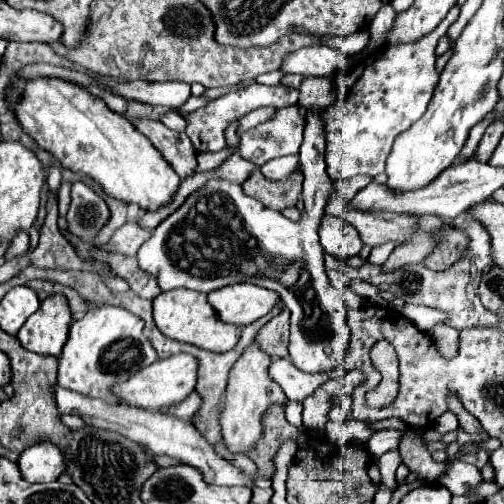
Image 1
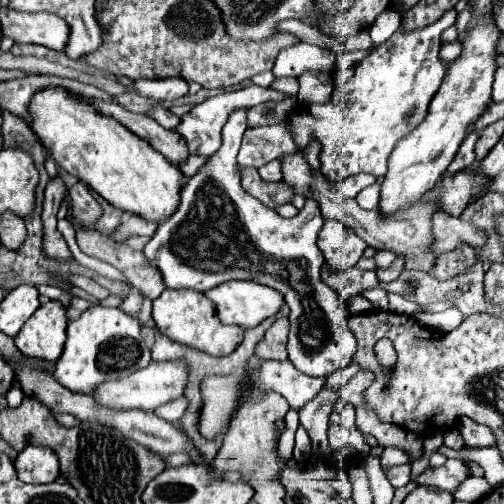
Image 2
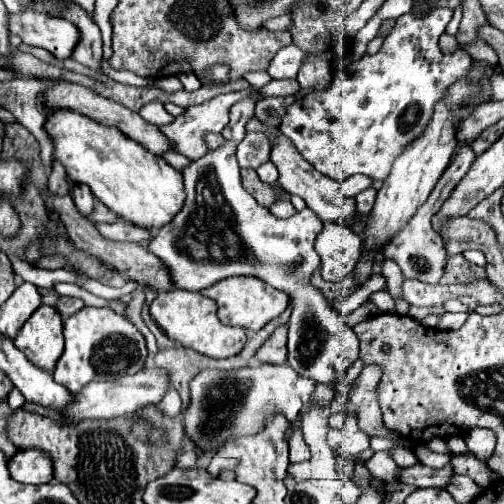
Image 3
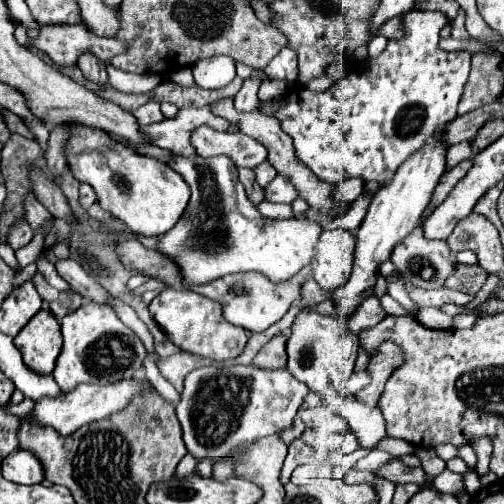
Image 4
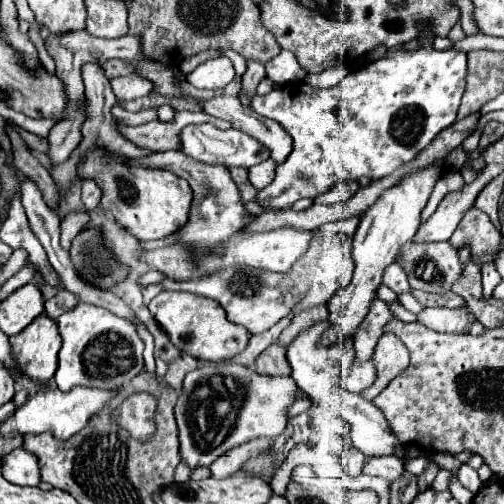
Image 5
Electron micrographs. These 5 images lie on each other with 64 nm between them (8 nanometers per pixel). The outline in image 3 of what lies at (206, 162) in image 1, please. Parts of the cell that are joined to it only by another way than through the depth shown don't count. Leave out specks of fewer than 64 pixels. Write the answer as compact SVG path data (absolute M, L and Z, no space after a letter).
M176 151L166 152L162 155L162 158L179 171L183 171L183 169L192 162L191 159L177 153Z

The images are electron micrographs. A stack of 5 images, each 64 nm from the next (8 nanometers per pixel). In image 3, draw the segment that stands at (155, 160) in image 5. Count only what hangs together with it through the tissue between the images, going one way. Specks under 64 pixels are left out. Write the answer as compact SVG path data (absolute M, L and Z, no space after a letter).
M240 100L230 108L230 122L224 128L224 144L216 152L208 152L200 160L194 160L184 170L184 208L176 214L172 224L158 230L156 240L148 244L148 250L168 264L168 272L172 272L172 284L176 288L200 292L228 276L256 276L270 286L288 292L292 304L290 330L288 330L288 364L304 378L312 378L314 382L336 382L344 376L348 366L358 358L358 336L344 322L344 316L334 310L332 302L324 298L324 294L310 284L314 270L320 266L320 256L314 250L314 240L322 230L320 218L308 206L296 212L288 220L276 218L268 208L262 208L252 196L242 188L240 182L240 166L236 162L236 144L246 134L246 124L254 116L256 100Z

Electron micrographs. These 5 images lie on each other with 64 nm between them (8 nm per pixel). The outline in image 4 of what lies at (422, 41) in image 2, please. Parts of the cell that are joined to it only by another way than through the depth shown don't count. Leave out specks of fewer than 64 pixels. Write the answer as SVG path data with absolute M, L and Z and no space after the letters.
M410 10L402 16L402 30L404 30L404 36L402 38L396 38L396 40L388 40L388 46L384 48L384 52L374 60L374 58L368 58L364 64L358 66L358 70L352 70L348 72L344 78L336 80L328 90L324 92L310 92L308 88L300 86L300 84L294 84L292 88L288 88L286 92L286 106L282 106L278 112L276 112L276 118L280 120L280 126L282 130L294 140L294 148L296 148L296 156L324 182L330 182L330 184L338 184L346 178L352 178L352 176L358 176L358 178L364 178L364 180L376 180L376 182L388 182L392 176L394 176L394 170L414 152L418 150L424 140L434 132L438 130L440 126L446 126L448 122L452 122L458 114L456 114L456 106L458 106L458 100L462 96L462 90L464 90L464 84L468 80L468 72L471 69L471 54L467 51L444 51L440 50L438 46L438 40L440 40L440 30L448 24L448 16L444 12L422 12L422 10Z

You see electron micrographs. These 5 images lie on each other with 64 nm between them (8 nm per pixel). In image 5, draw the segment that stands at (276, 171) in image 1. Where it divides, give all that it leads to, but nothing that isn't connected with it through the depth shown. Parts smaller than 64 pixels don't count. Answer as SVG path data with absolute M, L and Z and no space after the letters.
M264 160L262 164L260 164L260 168L250 168L248 172L250 172L250 182L258 188L258 190L262 190L264 186L268 186L272 180L274 180L274 170L276 170L276 162L274 160Z

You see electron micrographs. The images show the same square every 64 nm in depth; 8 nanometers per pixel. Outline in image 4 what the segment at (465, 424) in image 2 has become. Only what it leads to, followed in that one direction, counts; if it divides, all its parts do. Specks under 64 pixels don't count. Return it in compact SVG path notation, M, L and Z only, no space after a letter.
M476 440L476 444L472 444L476 456L478 456L478 464L476 470L480 474L488 472L488 462L490 462L490 454L492 454L492 440Z

